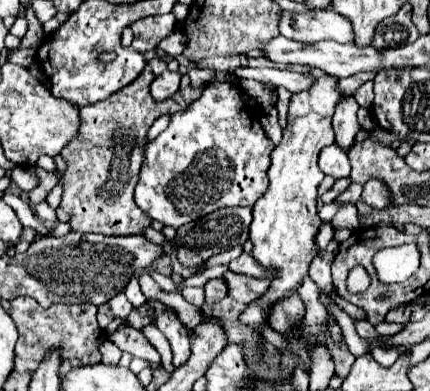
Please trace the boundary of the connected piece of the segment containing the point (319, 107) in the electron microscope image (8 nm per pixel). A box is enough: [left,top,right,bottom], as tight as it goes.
[240,76,344,328]

